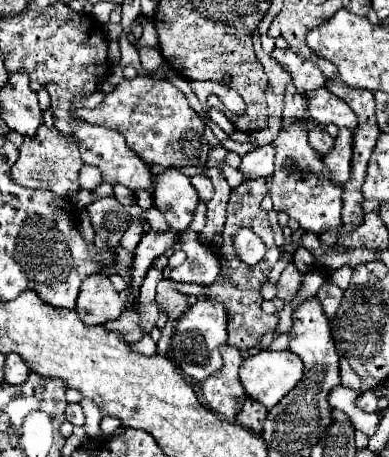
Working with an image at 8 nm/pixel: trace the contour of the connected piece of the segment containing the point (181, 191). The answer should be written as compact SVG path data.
M166 169L156 177L154 205L174 231L182 233L190 227L198 201L198 191L190 179L176 169Z

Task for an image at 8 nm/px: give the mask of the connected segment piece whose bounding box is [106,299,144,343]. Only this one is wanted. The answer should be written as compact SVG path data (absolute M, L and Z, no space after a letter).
M138 299L134 301L124 301L124 311L118 319L108 321L106 329L112 329L116 333L120 333L126 341L136 343L144 337L144 331L140 327L140 313L138 313Z

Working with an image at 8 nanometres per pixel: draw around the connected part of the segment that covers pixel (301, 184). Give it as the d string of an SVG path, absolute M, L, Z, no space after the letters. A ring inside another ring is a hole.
M296 121L290 129L282 129L274 141L276 145L276 171L270 181L270 195L276 211L286 211L300 223L304 231L320 233L324 229L342 225L342 193L344 187L326 177L324 161L308 143L306 121Z

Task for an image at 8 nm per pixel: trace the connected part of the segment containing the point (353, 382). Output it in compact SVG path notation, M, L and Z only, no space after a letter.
M346 359L340 361L340 377L342 377L342 385L344 385L344 387L354 389L356 393L362 391L362 379L360 379L360 375L350 367L350 363L348 363Z

